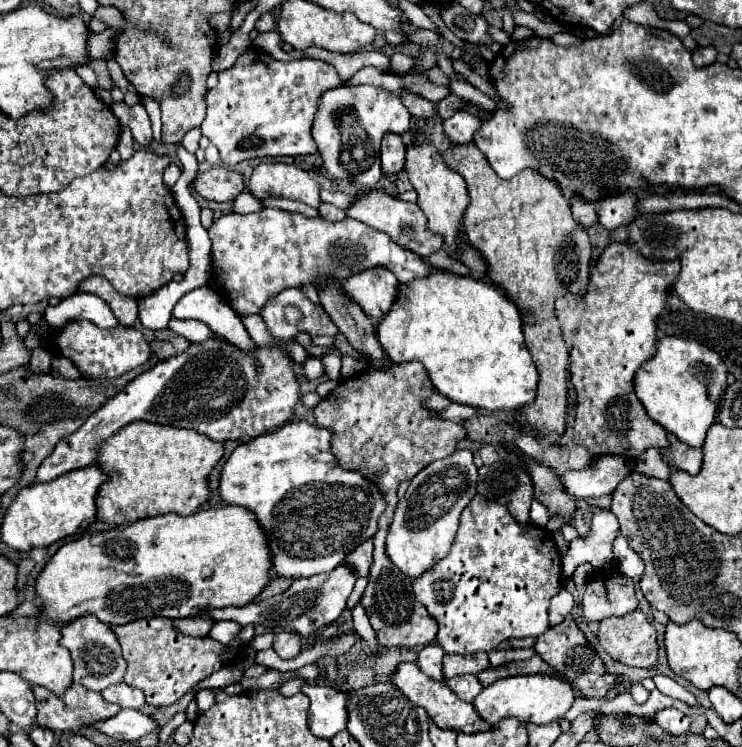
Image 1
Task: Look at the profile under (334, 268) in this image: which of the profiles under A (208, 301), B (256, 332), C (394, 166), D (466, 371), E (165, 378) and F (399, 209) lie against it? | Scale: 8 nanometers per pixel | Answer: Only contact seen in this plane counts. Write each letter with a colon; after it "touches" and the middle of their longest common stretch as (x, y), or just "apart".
A: touches (227, 302)
B: touches (249, 314)
C: apart
D: touches (418, 278)
E: touches (275, 294)
F: touches (387, 235)

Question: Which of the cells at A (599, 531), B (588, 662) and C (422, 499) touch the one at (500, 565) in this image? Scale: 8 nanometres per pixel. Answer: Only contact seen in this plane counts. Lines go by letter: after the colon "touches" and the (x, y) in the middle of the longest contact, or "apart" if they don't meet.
A: touches (561, 566)
B: touches (543, 632)
C: touches (452, 541)

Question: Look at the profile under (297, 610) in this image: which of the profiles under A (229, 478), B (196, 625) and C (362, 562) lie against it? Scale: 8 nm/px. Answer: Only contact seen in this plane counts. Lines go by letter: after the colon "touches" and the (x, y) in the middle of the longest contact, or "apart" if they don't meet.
A: touches (319, 573)
B: touches (209, 618)
C: touches (352, 566)

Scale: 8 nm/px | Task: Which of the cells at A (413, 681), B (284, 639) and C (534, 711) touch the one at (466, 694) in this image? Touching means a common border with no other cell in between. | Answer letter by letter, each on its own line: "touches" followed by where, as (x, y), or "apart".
A: touches (456, 693)
B: apart
C: touches (477, 695)

